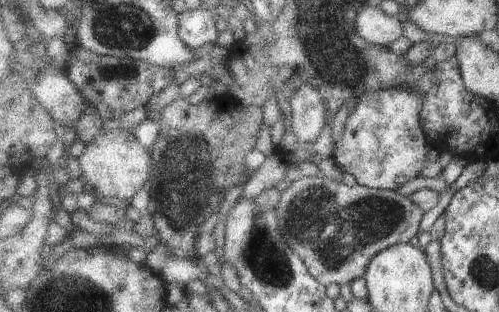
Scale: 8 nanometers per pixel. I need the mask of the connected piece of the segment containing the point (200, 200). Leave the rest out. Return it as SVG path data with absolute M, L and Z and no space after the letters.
M229 95L198 104L189 104L186 98L181 96L157 112L147 112L146 116L157 120L161 126L161 135L152 152L154 170L150 181L149 214L154 221L155 236L160 243L167 244L171 251L187 255L196 248L199 226L219 209L231 188L245 183L252 175L245 158L251 149L255 149L255 142L259 136L257 128L261 130L264 124L264 108L245 107Z

